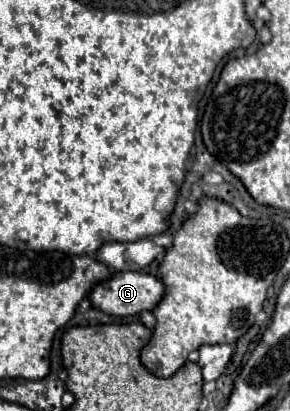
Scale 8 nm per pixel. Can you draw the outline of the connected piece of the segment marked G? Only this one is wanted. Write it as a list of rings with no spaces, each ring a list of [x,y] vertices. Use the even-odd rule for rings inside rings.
[[[115,272],[89,292],[89,300],[93,308],[107,314],[135,316],[141,310],[151,310],[163,292],[163,282],[147,272]]]

